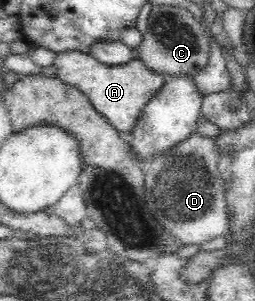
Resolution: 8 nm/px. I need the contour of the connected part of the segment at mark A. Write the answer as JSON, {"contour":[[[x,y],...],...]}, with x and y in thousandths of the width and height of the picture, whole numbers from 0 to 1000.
{"contour":[[[247,169],[247,176],[227,176],[216,186],[208,213],[227,236],[220,256],[247,269],[247,276],[322,302],[357,339],[357,349],[443,422],[459,425],[459,435],[475,435],[475,442],[514,442],[514,429],[522,429],[522,415],[529,415],[553,365],[647,276],[631,246],[576,229],[545,193],[506,196],[498,206],[467,216],[420,216],[396,209],[349,176],[325,176],[322,169]]]}

